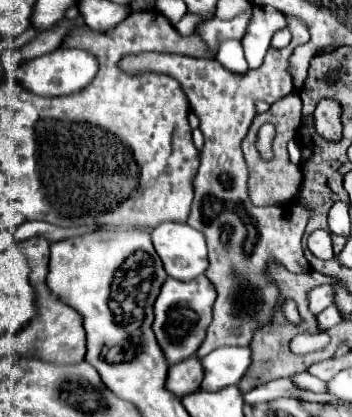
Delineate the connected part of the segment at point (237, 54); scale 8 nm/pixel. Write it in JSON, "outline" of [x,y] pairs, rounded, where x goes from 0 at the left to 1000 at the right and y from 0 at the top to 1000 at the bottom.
{"outline":[[[634,96],[616,120],[616,144],[668,177],[690,177],[702,168],[702,144],[679,96]]]}

